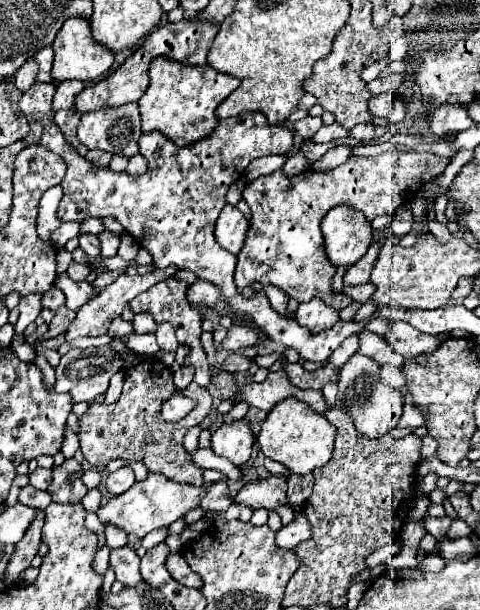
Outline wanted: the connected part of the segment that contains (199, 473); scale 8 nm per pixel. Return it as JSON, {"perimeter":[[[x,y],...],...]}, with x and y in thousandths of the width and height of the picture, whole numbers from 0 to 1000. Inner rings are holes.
{"perimeter":[[[258,580],[254,590],[254,610],[258,610],[258,639],[242,662],[217,664],[192,661],[183,675],[167,685],[167,738],[183,761],[192,764],[221,764],[225,754],[242,751],[275,751],[304,761],[304,767],[321,777],[342,777],[354,787],[379,790],[379,793],[404,793],[425,797],[425,770],[396,761],[392,744],[379,731],[379,718],[392,702],[417,695],[442,666],[433,666],[433,652],[442,652],[429,636],[417,636],[408,630],[388,633],[383,639],[371,639],[358,623],[358,607],[338,597],[329,587],[300,587],[288,593],[263,593]],[[379,646],[388,652],[408,656],[408,666],[396,679],[388,679],[371,692],[346,692],[338,685],[338,662],[363,649]]]}

